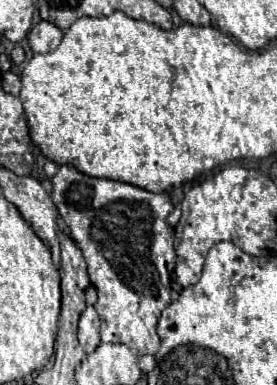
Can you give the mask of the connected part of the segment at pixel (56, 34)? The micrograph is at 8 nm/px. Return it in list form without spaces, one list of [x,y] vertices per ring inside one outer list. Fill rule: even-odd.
[[[39,21],[29,31],[29,47],[33,53],[49,53],[59,47],[61,39],[63,39],[63,33],[59,31],[57,25],[49,21]]]

